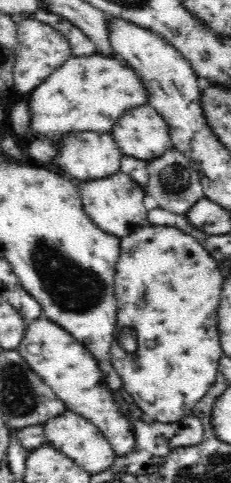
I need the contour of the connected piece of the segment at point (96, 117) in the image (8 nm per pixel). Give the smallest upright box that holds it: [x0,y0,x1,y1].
[24,53,148,165]

